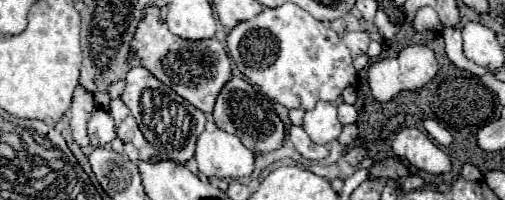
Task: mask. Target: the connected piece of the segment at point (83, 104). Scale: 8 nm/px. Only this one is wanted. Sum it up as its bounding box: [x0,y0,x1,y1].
[66,85,96,146]

